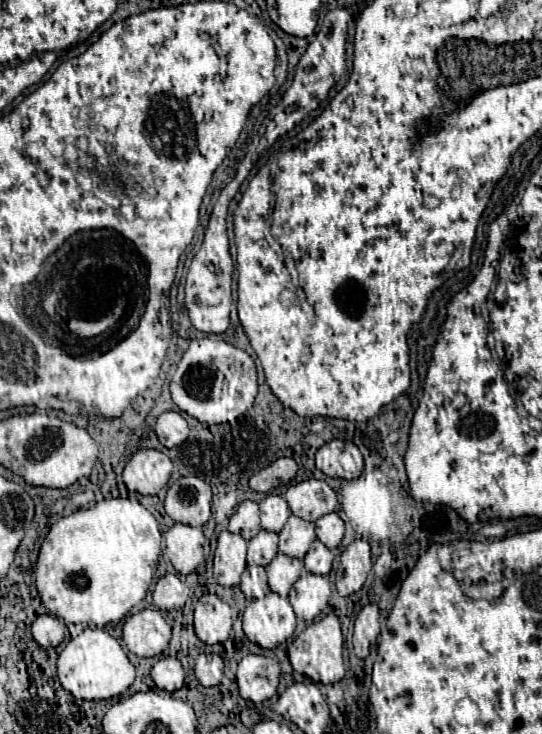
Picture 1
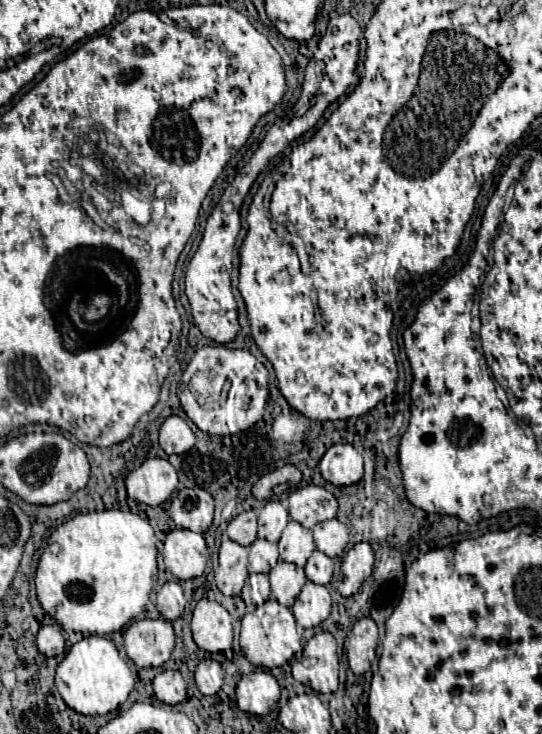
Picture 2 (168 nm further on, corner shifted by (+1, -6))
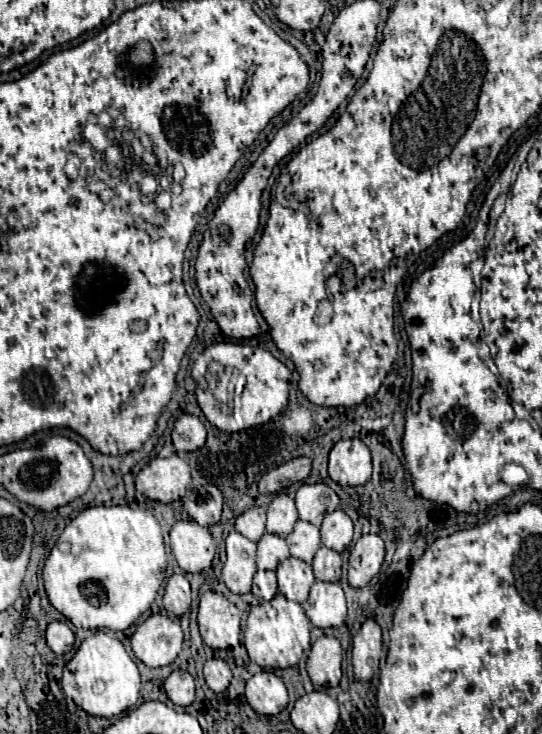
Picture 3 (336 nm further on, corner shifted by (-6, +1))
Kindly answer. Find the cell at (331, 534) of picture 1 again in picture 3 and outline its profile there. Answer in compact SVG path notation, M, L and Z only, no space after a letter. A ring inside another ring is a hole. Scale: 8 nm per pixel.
M336 510L336 512L330 512L324 518L320 534L322 534L322 544L324 546L328 546L328 548L332 548L336 552L342 552L352 542L354 524L352 524L352 520L350 520L350 516L346 512Z

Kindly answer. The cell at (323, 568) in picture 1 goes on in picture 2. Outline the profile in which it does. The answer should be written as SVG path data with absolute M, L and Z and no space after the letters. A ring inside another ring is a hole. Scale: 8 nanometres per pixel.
M313 551L313 555L307 559L305 575L307 575L307 579L313 581L313 583L329 585L331 577L333 577L333 561L331 561L325 553Z

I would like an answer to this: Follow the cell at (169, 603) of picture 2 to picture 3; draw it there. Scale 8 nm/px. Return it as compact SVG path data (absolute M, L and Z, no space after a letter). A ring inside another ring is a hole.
M170 576L164 590L164 608L174 616L182 616L190 610L190 582L186 580L186 576Z

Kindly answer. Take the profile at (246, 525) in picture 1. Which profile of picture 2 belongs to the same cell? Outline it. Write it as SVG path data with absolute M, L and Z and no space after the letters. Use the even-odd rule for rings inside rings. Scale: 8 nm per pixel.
M243 511L229 523L227 533L239 545L249 547L257 539L257 515L253 511Z

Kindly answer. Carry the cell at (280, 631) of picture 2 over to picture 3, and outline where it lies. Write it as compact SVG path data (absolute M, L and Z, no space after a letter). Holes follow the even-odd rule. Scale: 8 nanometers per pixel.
M276 594L270 602L254 606L246 620L244 646L252 662L264 668L296 666L302 656L310 652L310 620L298 602L290 602Z

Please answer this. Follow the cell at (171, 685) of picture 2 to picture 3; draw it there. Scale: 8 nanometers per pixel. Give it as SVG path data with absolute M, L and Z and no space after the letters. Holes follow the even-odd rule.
M174 670L164 680L164 690L178 706L188 706L194 702L194 678L186 670Z

